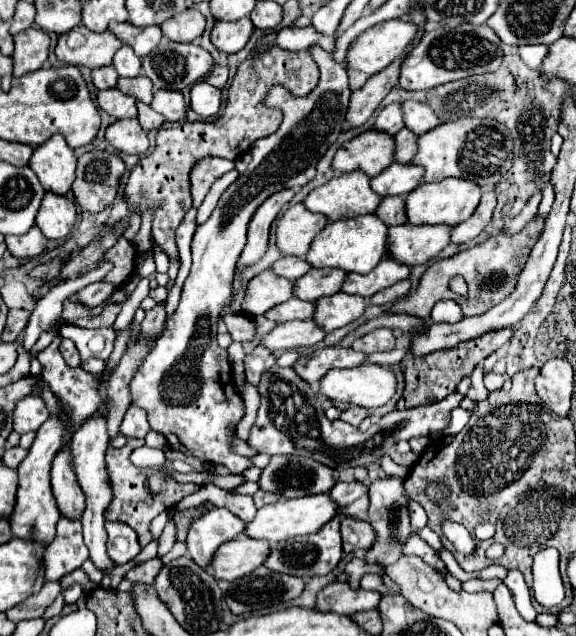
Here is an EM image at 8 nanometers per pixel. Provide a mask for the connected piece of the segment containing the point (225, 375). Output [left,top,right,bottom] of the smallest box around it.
[131,44,349,474]

